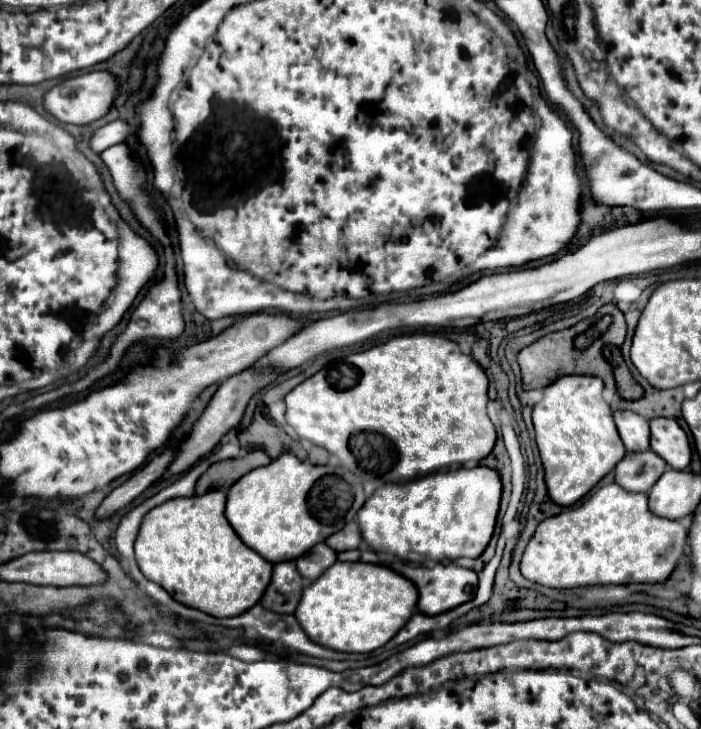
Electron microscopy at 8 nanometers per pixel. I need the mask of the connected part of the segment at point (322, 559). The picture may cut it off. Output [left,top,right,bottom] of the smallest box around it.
[295,542,337,582]

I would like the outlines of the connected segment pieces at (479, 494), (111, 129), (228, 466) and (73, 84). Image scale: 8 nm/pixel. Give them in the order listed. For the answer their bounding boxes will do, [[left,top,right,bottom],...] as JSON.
[[357,466,501,562],[91,120,131,152],[195,450,271,494],[45,72,121,124]]

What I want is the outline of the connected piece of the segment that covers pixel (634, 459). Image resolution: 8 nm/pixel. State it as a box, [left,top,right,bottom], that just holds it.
[615,450,665,492]

